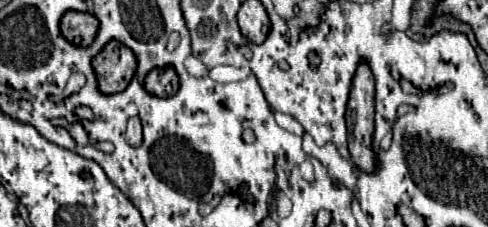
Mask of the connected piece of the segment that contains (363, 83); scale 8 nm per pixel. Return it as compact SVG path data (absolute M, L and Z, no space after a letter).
M362 58L352 78L350 98L346 106L348 148L358 170L374 170L372 130L374 130L374 78L368 62Z

